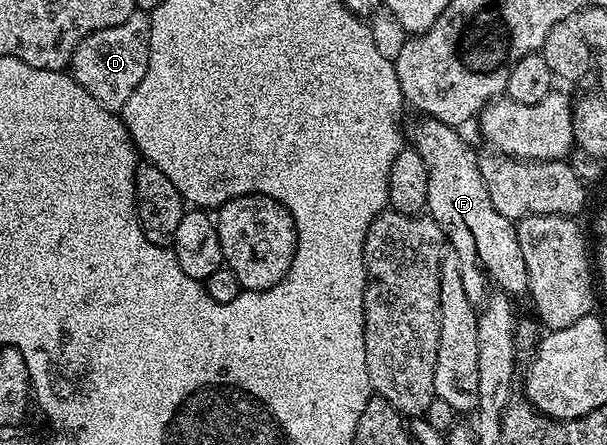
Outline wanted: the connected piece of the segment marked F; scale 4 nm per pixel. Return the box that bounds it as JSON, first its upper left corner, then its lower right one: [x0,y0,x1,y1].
[412,118,529,306]

